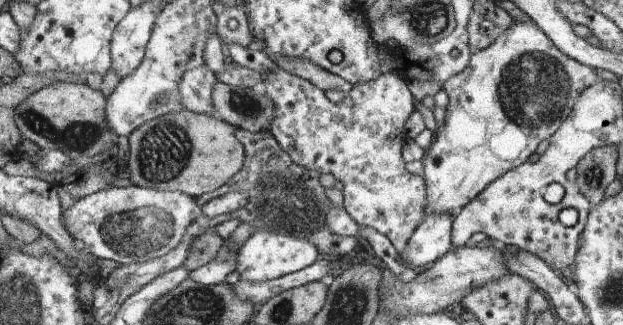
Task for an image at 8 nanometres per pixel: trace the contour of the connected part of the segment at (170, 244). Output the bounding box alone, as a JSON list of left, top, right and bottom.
[63,185,202,265]

